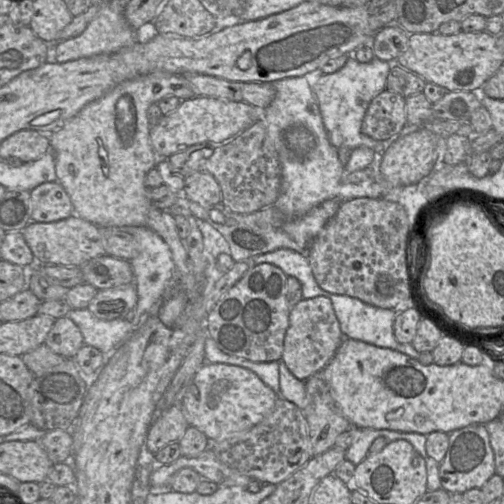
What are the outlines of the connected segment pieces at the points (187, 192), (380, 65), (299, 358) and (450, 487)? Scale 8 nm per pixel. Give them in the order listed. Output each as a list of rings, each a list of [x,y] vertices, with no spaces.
[[[197,172],[184,177],[182,194],[190,201],[209,207],[221,203],[222,191],[219,183],[208,172]]]
[[[351,56],[340,70],[321,76],[312,75],[308,79],[318,100],[329,140],[336,148],[347,147],[354,150],[365,146],[375,152],[384,151],[382,141],[363,134],[361,125],[370,102],[386,88],[387,76],[394,63],[376,57],[368,63],[362,63]]]
[[[328,297],[302,299],[290,309],[281,360],[296,378],[305,381],[329,363],[343,339],[339,321]]]
[[[473,424],[449,433],[449,445],[439,466],[441,486],[449,493],[464,493],[481,488],[495,475],[494,453],[483,424]]]

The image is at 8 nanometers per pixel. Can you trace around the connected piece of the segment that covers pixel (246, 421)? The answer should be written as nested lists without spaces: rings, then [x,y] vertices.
[[[205,363],[186,387],[183,413],[190,426],[196,427],[207,436],[211,446],[212,442],[232,438],[260,423],[274,409],[279,396],[279,392],[275,392],[247,368],[224,363]]]

